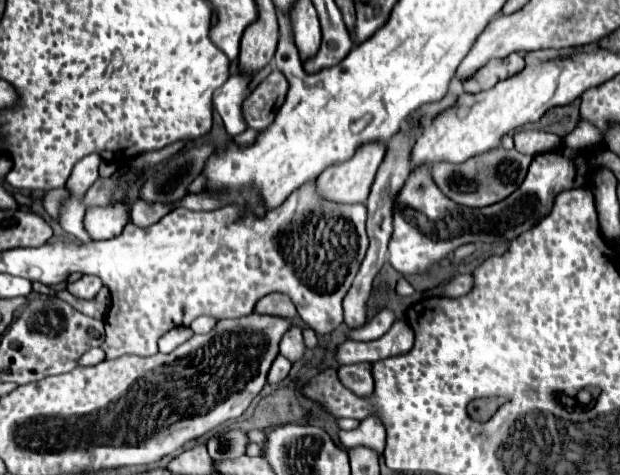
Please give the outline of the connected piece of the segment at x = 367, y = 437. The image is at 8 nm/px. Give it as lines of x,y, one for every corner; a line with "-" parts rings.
370,416
366,420
362,420
356,430
350,430
350,432
340,430
338,432
340,444
344,448
366,446
382,454
385,448
386,434
384,434
384,430
380,430
380,424
382,422
376,416

